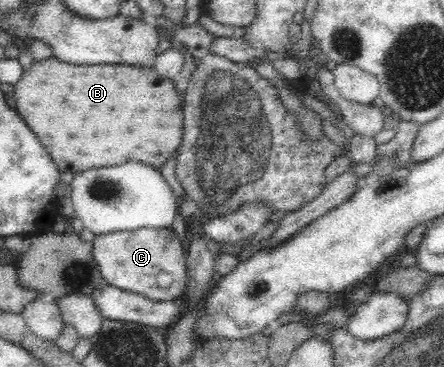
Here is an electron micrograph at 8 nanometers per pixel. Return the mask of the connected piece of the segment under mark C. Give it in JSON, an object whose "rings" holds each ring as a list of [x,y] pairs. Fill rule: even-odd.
{"rings":[[[143,227],[95,235],[91,242],[91,252],[99,268],[103,286],[115,286],[155,301],[176,300],[186,292],[188,271],[185,254],[179,239],[172,234],[171,227]],[[161,273],[171,276],[173,282],[169,288],[161,288],[157,284],[157,278]]]}

